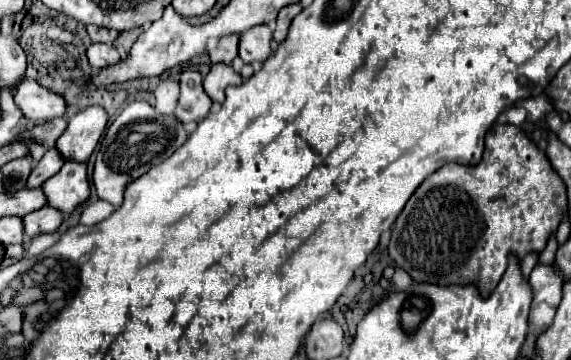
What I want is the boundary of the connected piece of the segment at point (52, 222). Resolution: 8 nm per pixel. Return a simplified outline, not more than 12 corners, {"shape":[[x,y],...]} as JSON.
{"shape":[[43,206],[23,216],[29,238],[55,232],[63,214]]}

